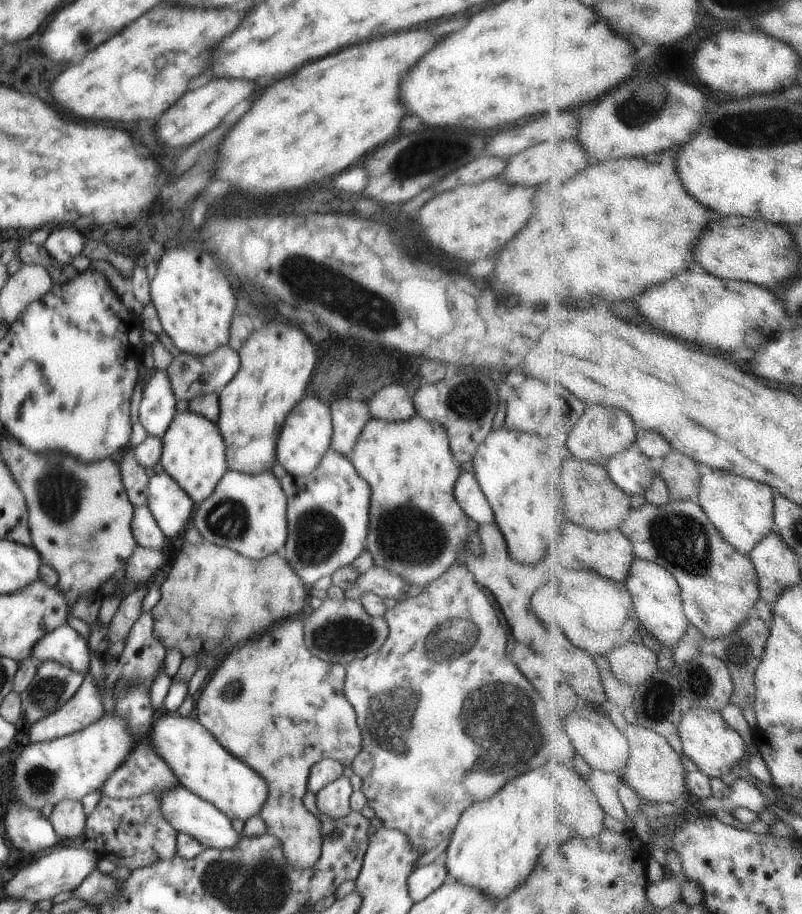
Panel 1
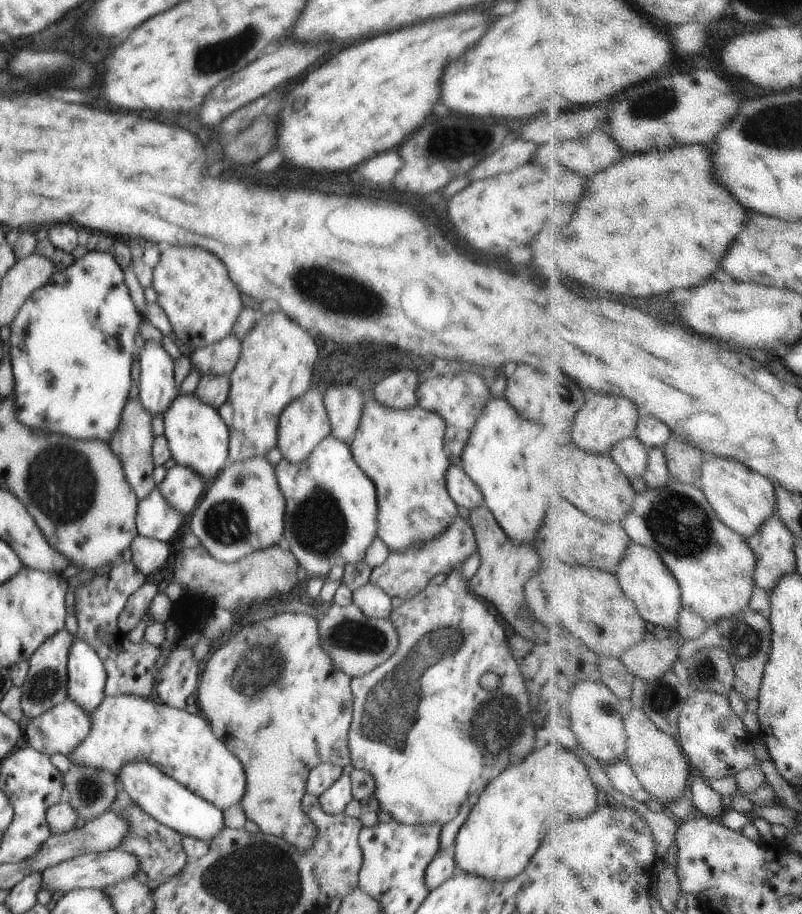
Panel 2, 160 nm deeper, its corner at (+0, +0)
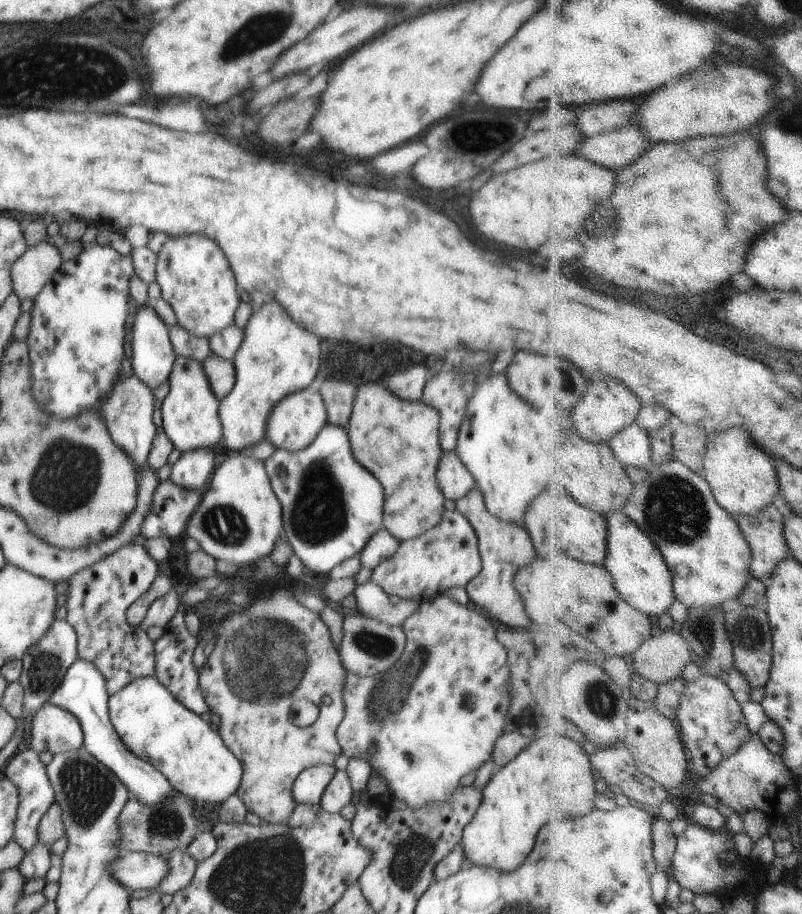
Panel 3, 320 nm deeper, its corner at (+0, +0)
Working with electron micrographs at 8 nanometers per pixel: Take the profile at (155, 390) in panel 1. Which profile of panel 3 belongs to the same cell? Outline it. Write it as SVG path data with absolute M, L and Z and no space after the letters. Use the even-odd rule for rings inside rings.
M134 304L134 311L136 314L132 324L132 369L136 378L154 392L161 384L169 382L177 355L170 342L169 328L164 326L154 309L150 305L140 307Z

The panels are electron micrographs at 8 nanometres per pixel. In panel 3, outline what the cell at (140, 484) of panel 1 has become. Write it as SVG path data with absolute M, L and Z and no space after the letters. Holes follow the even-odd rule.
M135 375L122 377L114 388L110 388L108 398L104 400L100 413L105 421L112 441L118 448L122 448L138 468L138 475L148 465L148 456L156 435L153 422L155 395L144 382L140 382Z

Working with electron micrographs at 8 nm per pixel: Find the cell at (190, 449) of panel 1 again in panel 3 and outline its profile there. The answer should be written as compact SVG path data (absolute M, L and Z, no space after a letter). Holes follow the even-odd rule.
M177 357L169 378L170 391L162 404L162 426L172 446L181 453L200 448L215 452L223 438L220 423L219 400L210 388L200 362L192 358Z

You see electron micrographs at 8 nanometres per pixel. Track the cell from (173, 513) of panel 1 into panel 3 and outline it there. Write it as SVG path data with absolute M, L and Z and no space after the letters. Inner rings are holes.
M210 448L190 450L182 453L178 462L172 466L169 480L179 488L201 491L211 479L214 466L216 456Z

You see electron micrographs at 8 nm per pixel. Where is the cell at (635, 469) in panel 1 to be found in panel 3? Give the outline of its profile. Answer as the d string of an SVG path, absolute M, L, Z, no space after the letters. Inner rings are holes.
M634 422L617 434L610 445L624 465L646 469L653 463L653 438L646 428Z

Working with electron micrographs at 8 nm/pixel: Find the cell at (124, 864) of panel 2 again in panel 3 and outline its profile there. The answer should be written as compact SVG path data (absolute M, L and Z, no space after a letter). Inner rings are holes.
M141 851L122 852L112 864L112 876L130 892L156 889L168 872L163 855Z

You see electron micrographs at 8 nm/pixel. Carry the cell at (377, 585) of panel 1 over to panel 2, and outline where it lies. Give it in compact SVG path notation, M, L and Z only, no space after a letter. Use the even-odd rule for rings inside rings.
M459 515L440 536L420 544L412 546L409 551L402 554L391 553L384 564L371 570L369 583L382 588L388 597L400 597L402 600L410 600L425 590L428 582L437 574L448 575L452 570L461 568L462 563L472 552L476 552L474 532L468 520Z

